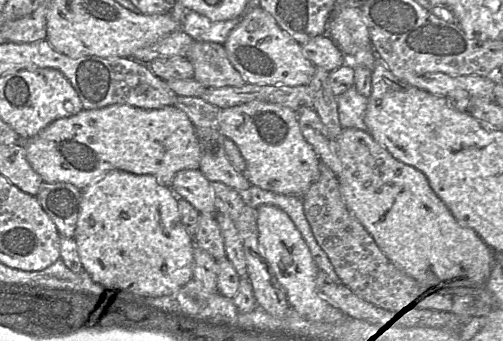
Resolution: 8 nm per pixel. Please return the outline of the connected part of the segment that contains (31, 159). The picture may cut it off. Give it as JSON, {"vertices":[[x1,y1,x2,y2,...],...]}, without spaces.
{"vertices":[[121,104,94,110,83,109,74,116,55,120,34,137,21,140,21,144,29,164,44,182,65,182,81,191,114,169,137,175,153,175,162,185,171,188,177,172,184,169,197,170,201,160,195,125,183,111,173,105,150,110]]}

